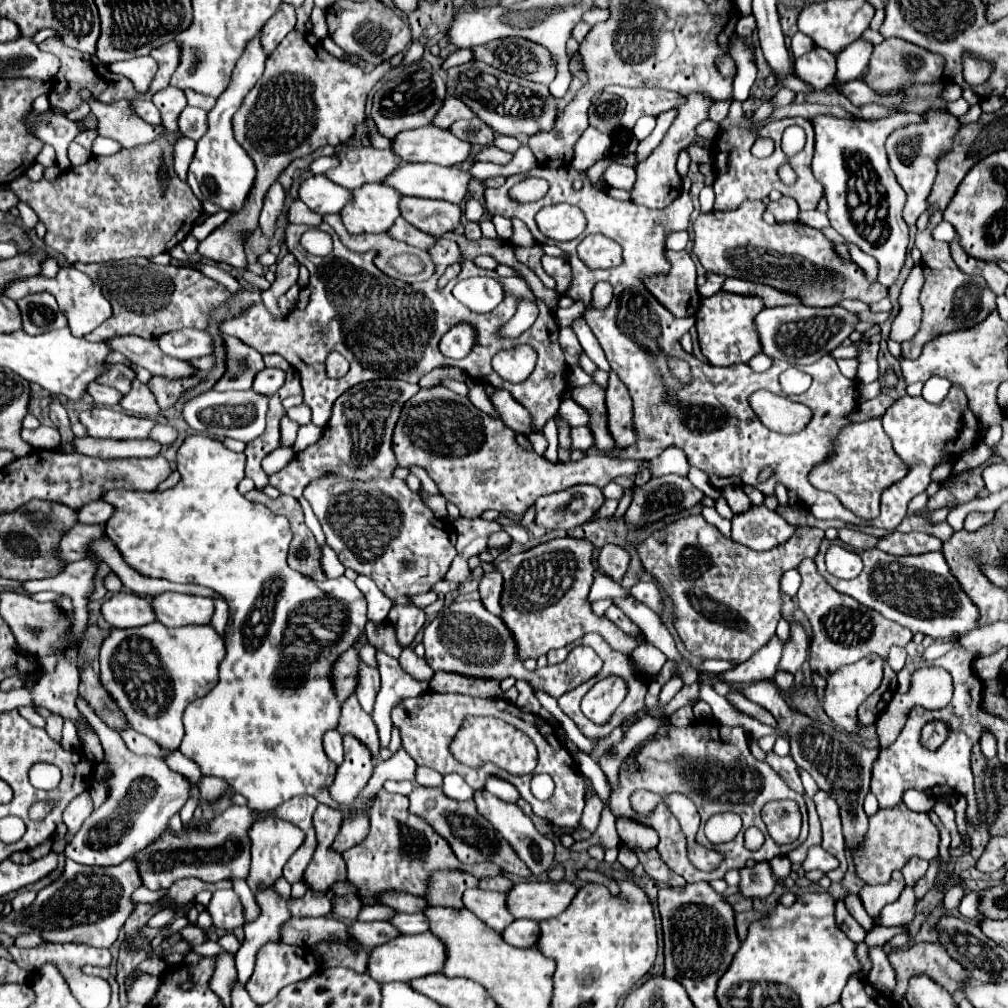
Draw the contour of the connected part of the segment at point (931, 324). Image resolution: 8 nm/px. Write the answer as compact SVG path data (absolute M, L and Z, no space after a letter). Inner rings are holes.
M929 223L929 227L925 231L919 231L915 235L915 245L921 251L921 265L923 265L923 273L925 273L925 285L921 289L921 299L919 299L921 307L923 307L923 319L921 319L921 329L917 331L917 335L913 339L901 343L905 359L917 359L921 355L923 345L943 333L975 327L995 309L995 293L989 289L987 281L981 275L963 273L955 265L955 261L949 253L949 243L933 239L933 235L931 235L933 227L935 225Z

